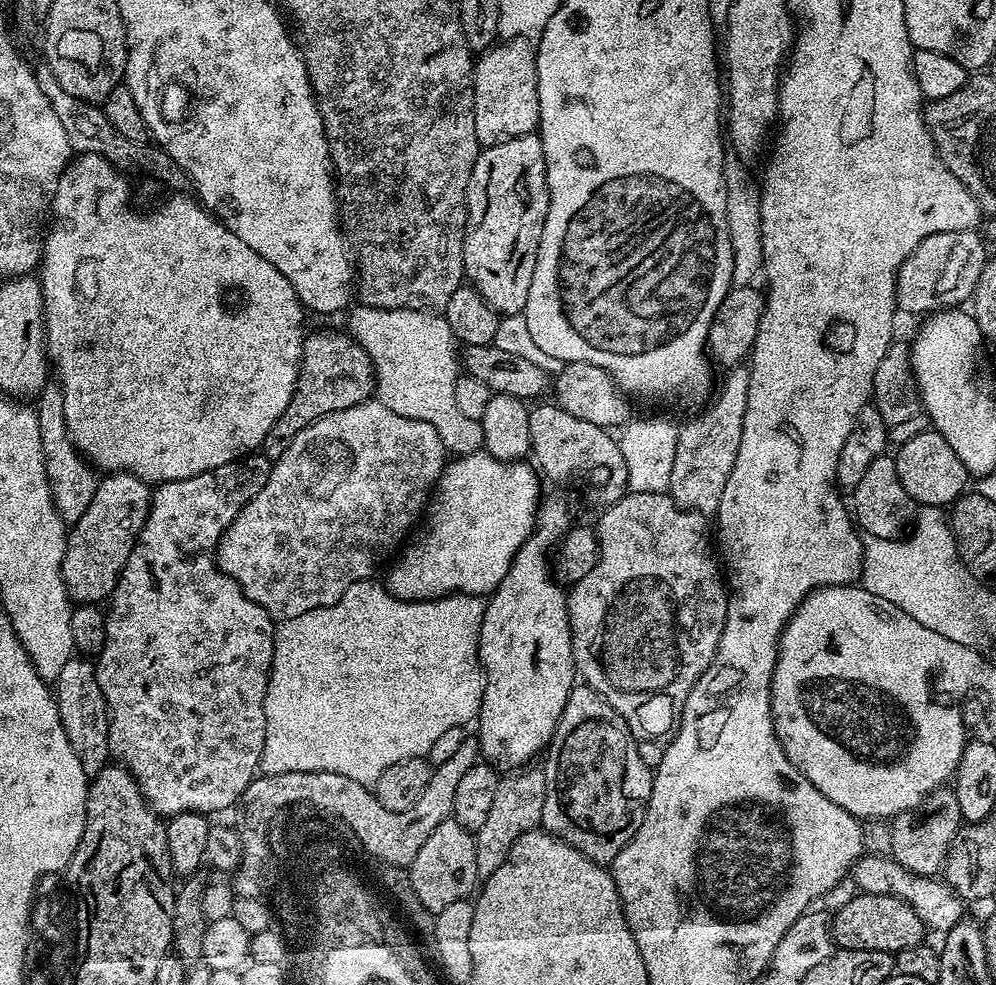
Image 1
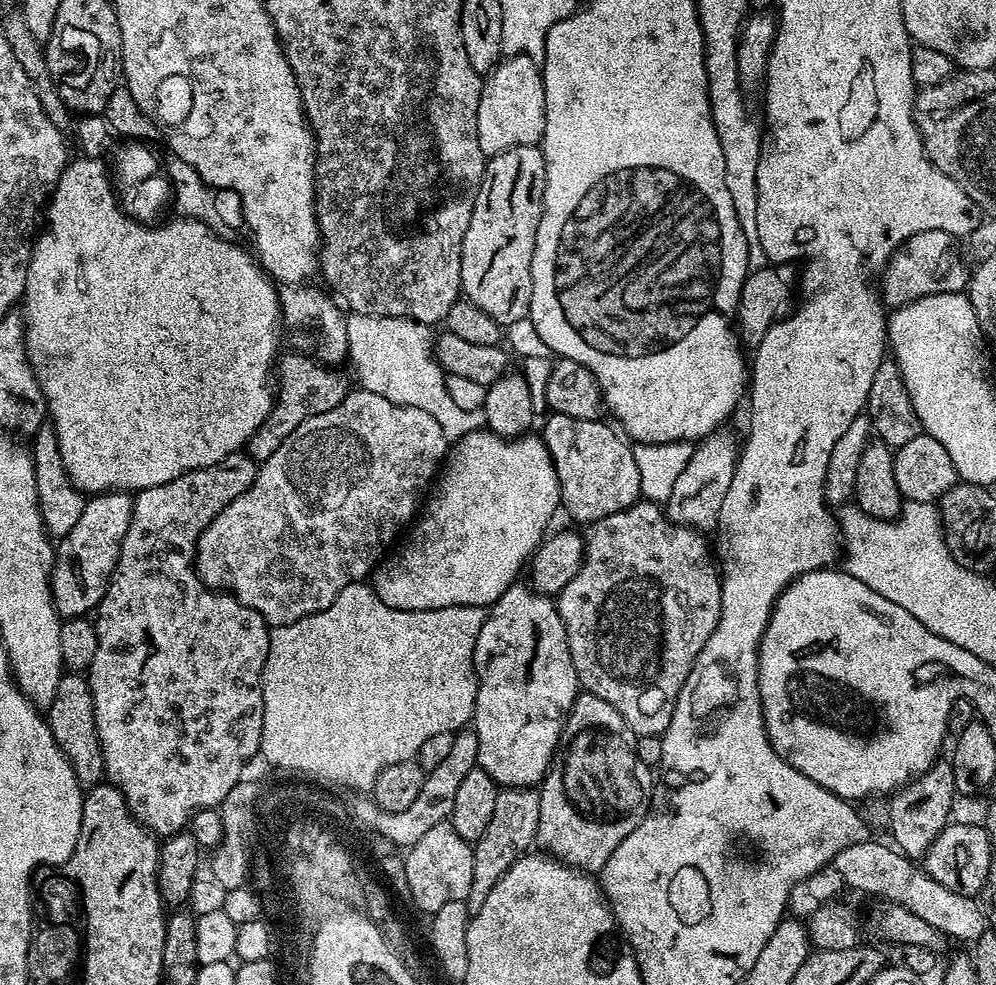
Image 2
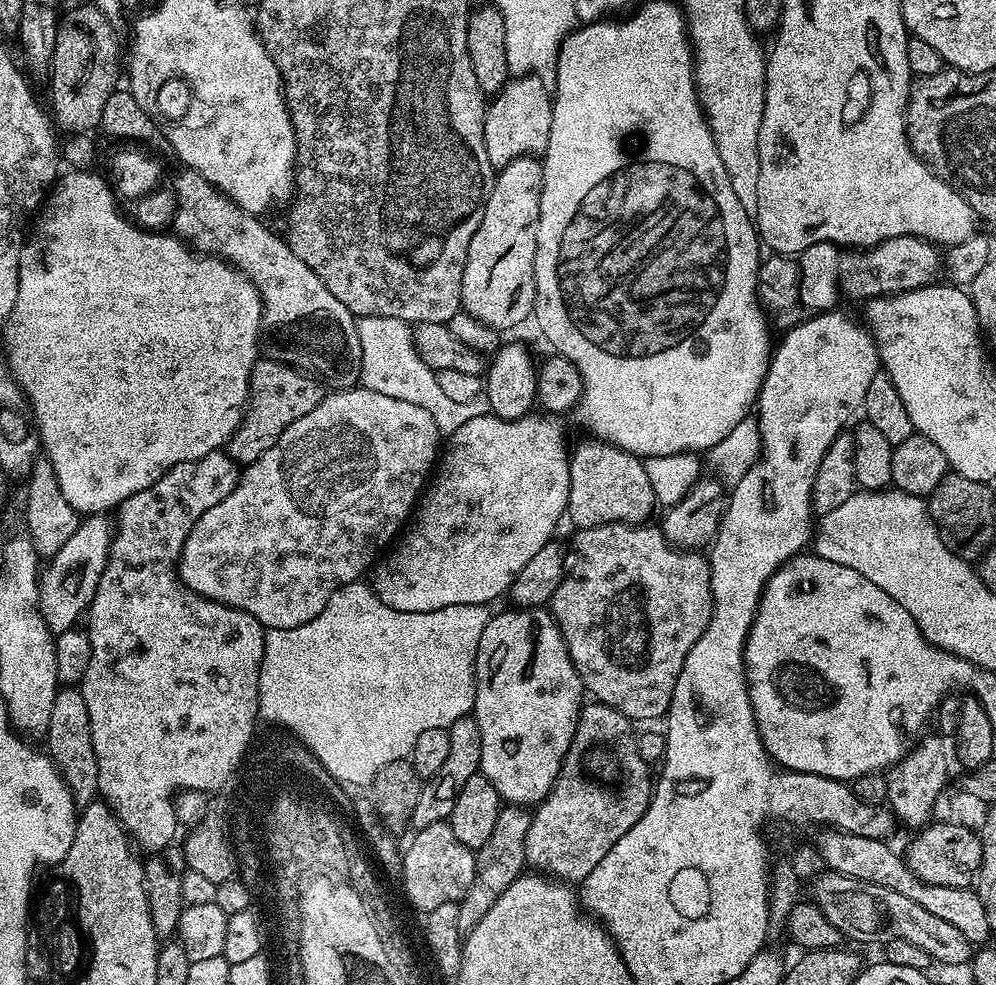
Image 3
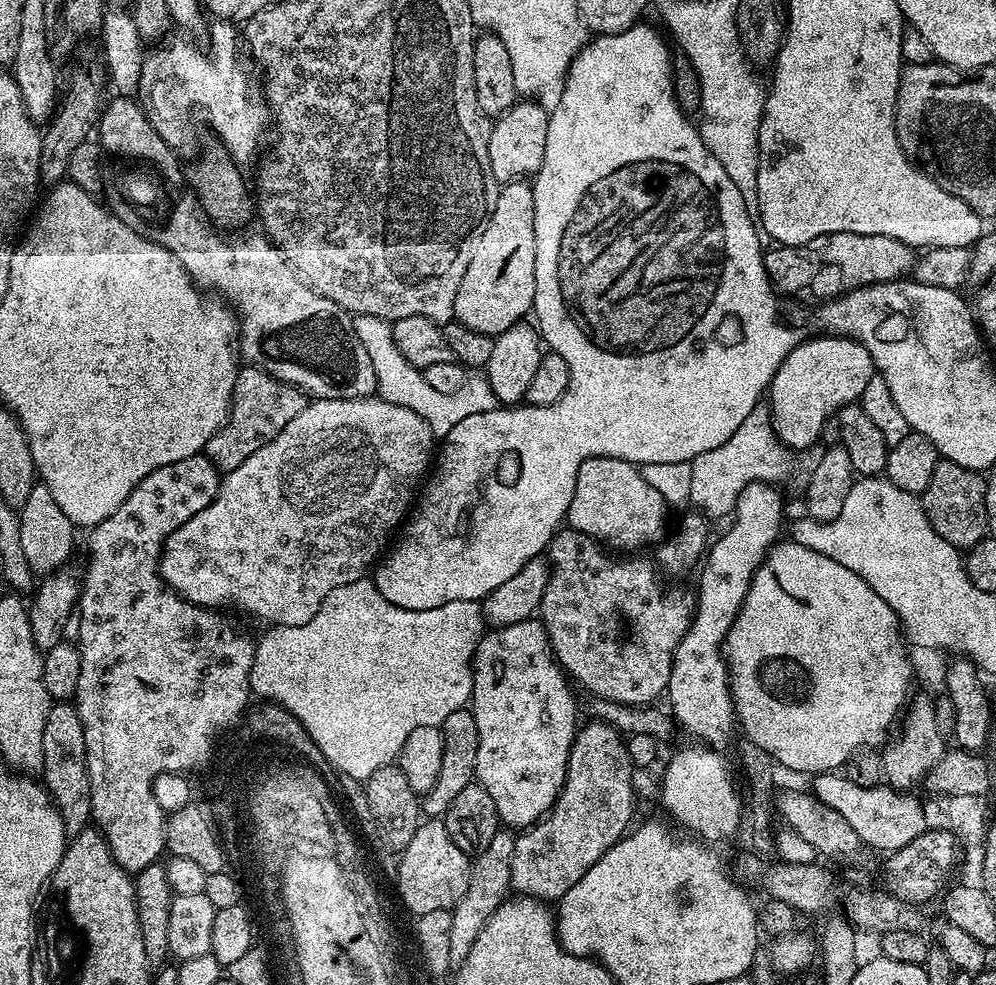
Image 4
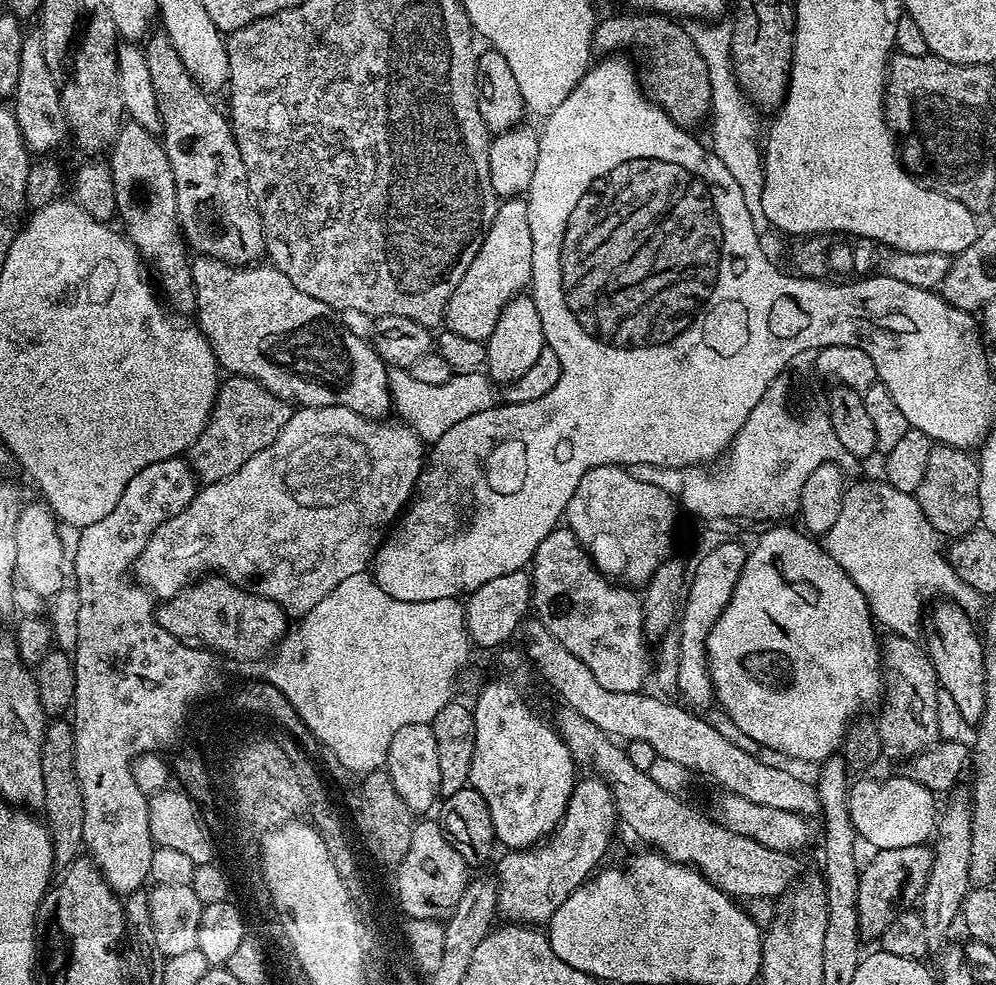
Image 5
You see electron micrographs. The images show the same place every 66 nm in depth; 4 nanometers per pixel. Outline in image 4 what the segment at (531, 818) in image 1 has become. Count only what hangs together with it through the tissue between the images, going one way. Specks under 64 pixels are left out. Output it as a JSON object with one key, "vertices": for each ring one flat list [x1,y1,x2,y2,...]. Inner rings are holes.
{"vertices":[[501,830,494,834,494,839,486,850,475,853,470,882,466,886,466,894,458,898,452,909,452,925,450,926,450,958,453,965,459,966,470,954,474,942,478,942,478,934,490,922,494,910,509,899,512,879,510,878,510,860,514,854,516,836,511,831]]}

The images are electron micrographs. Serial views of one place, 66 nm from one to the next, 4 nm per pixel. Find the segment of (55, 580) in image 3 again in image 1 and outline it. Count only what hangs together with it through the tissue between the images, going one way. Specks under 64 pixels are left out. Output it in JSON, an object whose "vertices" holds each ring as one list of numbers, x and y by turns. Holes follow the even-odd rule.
{"vertices":[[114,472,105,475,96,485,94,498,90,506,76,524,71,525,68,533,66,554,62,558,62,578,69,597,76,604,99,605,100,600,107,601,116,588,118,578,130,558,130,550,136,545,138,534,148,520,148,507,152,504,153,489,143,480,130,472]]}

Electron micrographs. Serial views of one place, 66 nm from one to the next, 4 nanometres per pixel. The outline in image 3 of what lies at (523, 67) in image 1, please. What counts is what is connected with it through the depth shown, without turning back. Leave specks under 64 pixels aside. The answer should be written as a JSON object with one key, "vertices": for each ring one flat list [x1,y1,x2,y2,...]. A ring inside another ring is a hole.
{"vertices":[[526,75,509,79,504,89,491,97,484,110,484,141,486,158,490,158,493,169,505,168,523,156,539,157,548,148,550,142,550,122,552,121,552,97,549,85,539,76]]}

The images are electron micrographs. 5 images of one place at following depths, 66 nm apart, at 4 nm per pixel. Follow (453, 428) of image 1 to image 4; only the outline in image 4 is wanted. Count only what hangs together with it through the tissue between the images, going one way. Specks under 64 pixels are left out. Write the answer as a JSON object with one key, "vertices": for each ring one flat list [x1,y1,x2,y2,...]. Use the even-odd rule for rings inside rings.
{"vertices":[[355,315,352,319,354,332,358,340,362,342,367,354,370,356,370,362,373,363,376,392,379,399,390,402,391,404,401,404,414,414,418,414,427,424,432,427,433,433,437,437,444,437,462,418,468,418,470,414,482,414,486,410,494,410,498,406,498,401,494,390,490,390,487,379,472,380,465,379,465,382,454,394,441,394,438,390,433,390,426,383,423,371,415,368,406,358,402,358,402,350,392,337,392,326,387,320,382,320,374,315]]}

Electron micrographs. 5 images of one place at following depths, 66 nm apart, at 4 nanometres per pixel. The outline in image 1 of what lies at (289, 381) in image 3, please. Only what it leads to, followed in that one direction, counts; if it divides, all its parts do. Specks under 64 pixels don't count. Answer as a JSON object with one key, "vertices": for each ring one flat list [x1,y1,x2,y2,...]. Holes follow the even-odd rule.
{"vertices":[[309,331,304,341,304,359,300,362,300,377,296,380,292,401,264,439,263,451,272,458,281,456,292,439,318,418,373,399,375,383,370,356,347,331]]}

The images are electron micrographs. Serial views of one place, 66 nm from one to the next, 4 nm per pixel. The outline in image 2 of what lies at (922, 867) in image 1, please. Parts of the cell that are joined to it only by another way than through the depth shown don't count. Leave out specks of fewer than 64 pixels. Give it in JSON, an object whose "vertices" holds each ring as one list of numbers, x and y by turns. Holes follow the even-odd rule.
{"vertices":[[948,762,933,764,931,768,909,780,904,787,897,788,891,793,888,801,890,808,888,832,892,836,891,843,909,858,922,858,930,850,934,838,938,838,938,834,942,834,942,830,953,819,952,799,957,799,957,796,954,770]]}

